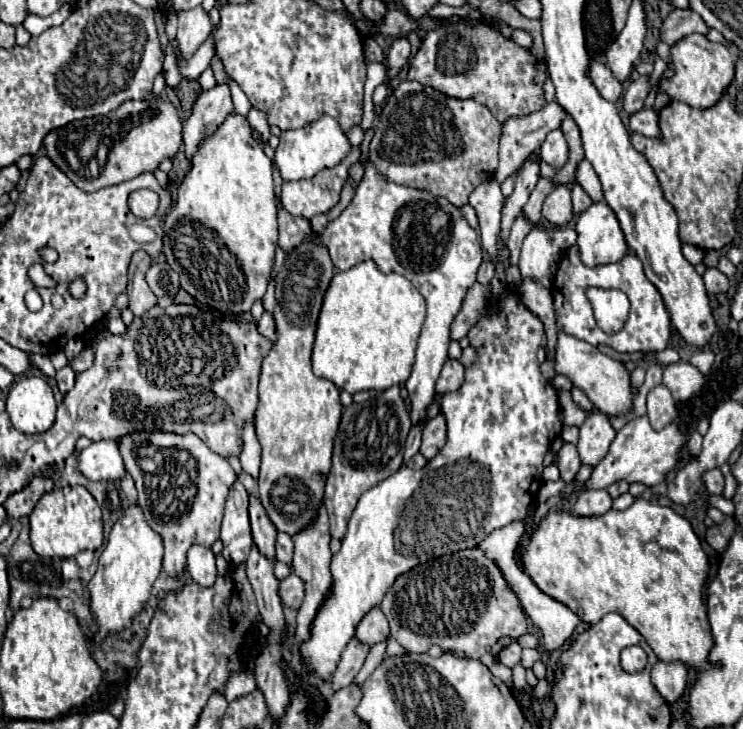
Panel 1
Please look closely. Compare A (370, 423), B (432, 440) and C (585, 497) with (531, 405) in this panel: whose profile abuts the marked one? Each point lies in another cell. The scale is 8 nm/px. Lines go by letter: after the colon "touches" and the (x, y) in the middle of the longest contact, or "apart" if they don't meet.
A: touches (364, 493)
B: touches (446, 435)
C: apart

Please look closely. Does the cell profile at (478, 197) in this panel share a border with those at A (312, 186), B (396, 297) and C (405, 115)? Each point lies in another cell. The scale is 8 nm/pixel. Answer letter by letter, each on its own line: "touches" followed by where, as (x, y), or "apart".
A: apart
B: apart
C: touches (476, 187)

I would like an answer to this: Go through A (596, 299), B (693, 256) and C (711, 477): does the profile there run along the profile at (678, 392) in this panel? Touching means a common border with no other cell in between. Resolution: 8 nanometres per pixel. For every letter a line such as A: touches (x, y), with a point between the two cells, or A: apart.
A: apart
B: apart
C: apart

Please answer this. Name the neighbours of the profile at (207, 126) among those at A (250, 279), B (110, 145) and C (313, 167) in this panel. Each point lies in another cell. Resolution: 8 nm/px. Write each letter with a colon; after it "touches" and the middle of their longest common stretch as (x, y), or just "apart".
A: touches (210, 132)
B: touches (182, 131)
C: apart

